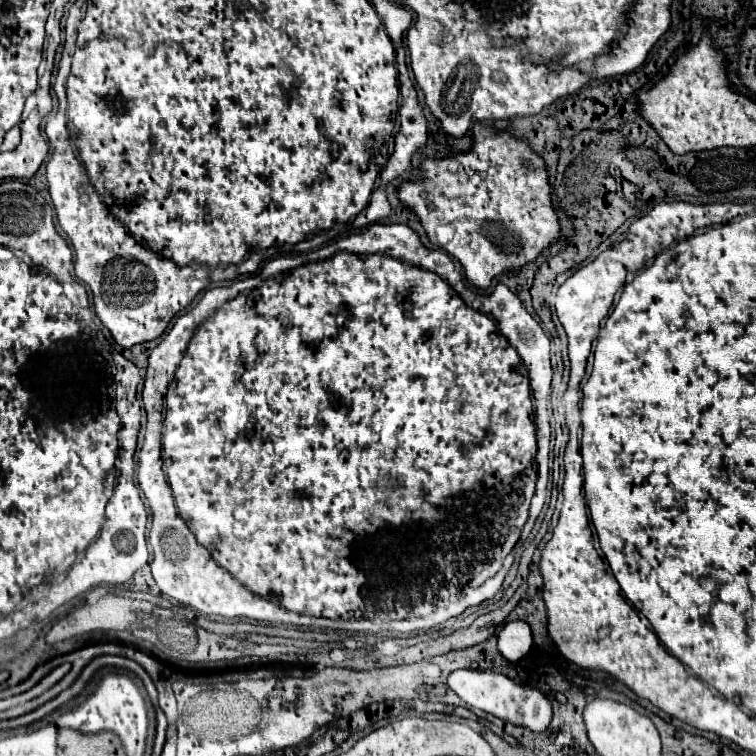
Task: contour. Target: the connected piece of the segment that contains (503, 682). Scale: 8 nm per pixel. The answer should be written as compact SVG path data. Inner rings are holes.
M458 669L458 671L450 673L448 685L450 685L450 689L456 689L456 695L462 697L464 701L468 701L468 705L472 705L480 711L488 711L490 715L496 715L498 719L510 721L512 725L528 727L530 731L542 733L542 731L548 729L548 725L552 721L550 699L542 691L538 691L536 687L514 683L506 675L500 675L500 673L494 673L494 671Z

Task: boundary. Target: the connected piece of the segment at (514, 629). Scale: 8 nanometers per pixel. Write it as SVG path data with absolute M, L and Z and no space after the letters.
M508 621L498 634L498 649L510 663L517 663L531 653L533 648L532 631L525 621Z

